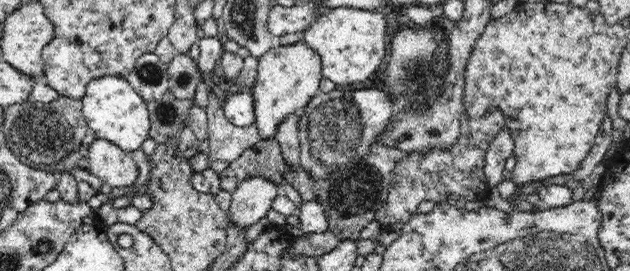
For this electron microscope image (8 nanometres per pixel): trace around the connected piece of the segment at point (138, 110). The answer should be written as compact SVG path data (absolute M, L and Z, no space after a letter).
M106 76L89 82L81 101L85 121L97 139L131 152L139 150L143 142L150 138L150 115L146 101L126 79Z

